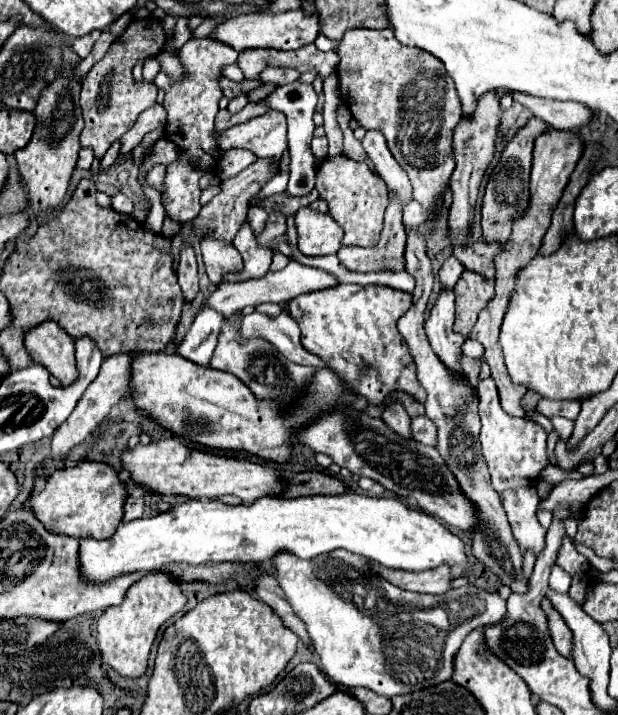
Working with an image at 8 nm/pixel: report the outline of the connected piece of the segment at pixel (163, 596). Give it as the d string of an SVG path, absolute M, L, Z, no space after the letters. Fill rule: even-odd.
M146 574L140 582L128 588L124 602L120 606L110 606L98 620L98 648L102 660L110 664L120 676L138 678L146 672L148 656L152 642L160 626L182 612L186 596L180 590L180 584L164 574Z

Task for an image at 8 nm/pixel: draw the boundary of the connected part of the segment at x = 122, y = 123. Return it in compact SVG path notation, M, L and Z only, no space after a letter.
M138 18L130 22L130 26L124 30L124 34L112 44L108 54L92 66L92 70L82 80L82 92L80 92L80 104L84 112L86 126L80 134L80 146L92 148L94 158L102 160L106 150L124 134L128 132L138 114L146 108L156 104L158 88L150 82L136 82L132 76L132 68L140 58L150 58L158 52L162 52L166 44L166 36L162 30L160 20L150 18Z

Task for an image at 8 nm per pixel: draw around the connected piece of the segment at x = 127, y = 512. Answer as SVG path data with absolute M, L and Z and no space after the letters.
M128 496L124 504L124 522L130 522L134 518L140 518L144 514L144 500L142 498L132 498Z

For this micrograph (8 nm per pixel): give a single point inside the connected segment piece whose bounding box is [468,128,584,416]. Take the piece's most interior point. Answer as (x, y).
(556, 154)

